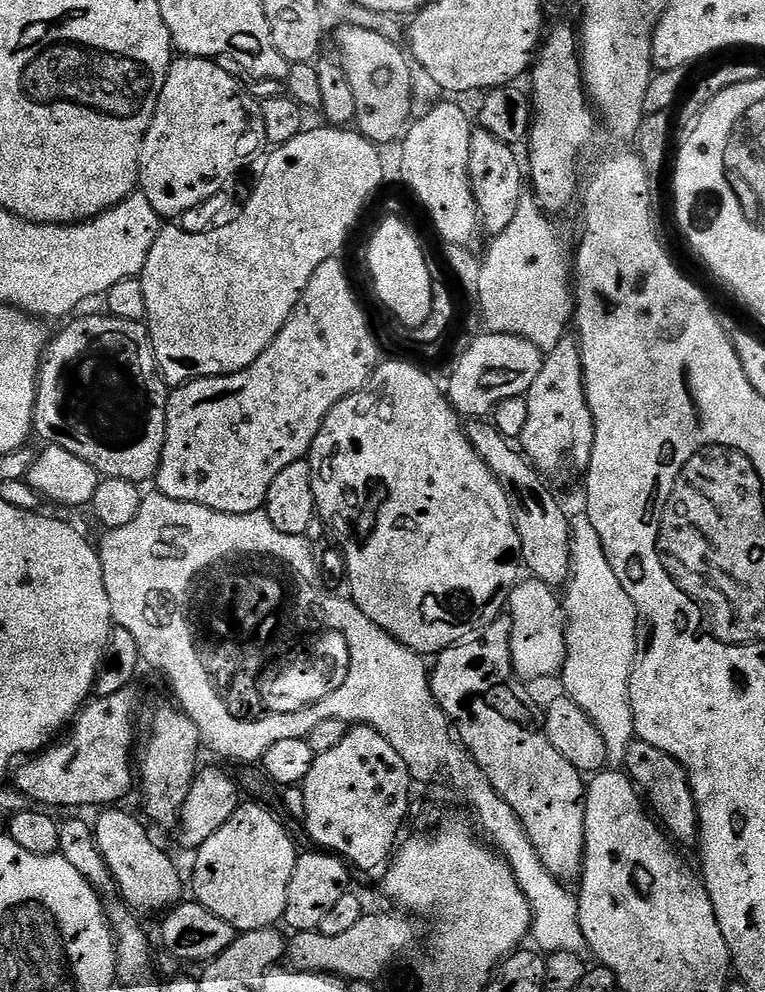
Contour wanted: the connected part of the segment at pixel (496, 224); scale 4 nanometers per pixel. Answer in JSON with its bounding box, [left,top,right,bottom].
[468,127,526,234]

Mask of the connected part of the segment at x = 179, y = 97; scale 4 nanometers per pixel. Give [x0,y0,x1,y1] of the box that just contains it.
[138,56,265,218]

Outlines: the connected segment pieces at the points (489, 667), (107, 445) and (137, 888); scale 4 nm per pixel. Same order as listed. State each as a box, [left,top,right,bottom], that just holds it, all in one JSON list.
[[430,614,586,882],[32,314,169,485],[94,806,186,913]]

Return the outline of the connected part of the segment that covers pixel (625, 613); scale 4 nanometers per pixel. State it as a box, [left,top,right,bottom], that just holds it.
[562,514,638,762]

